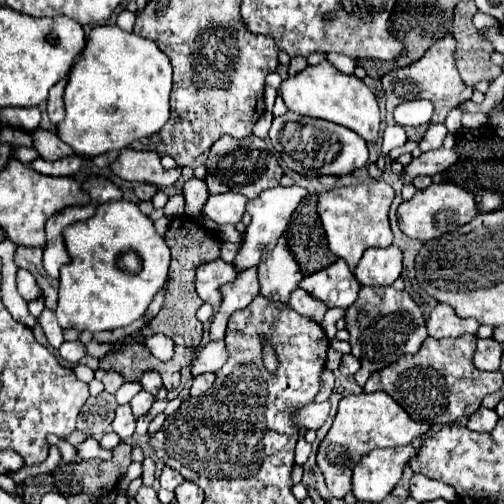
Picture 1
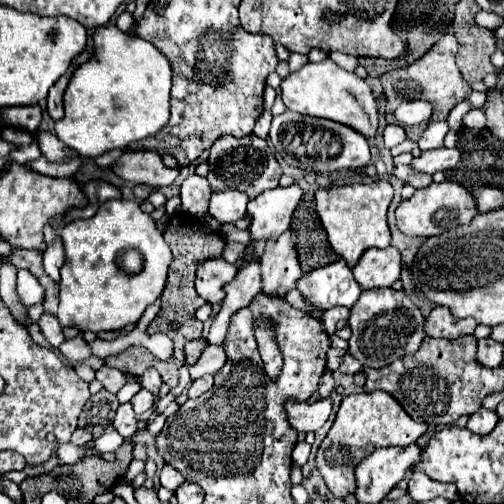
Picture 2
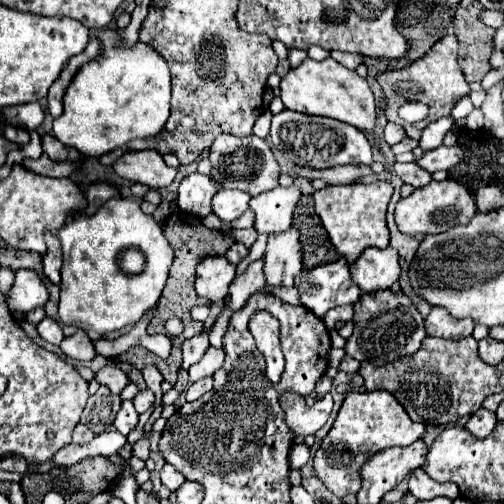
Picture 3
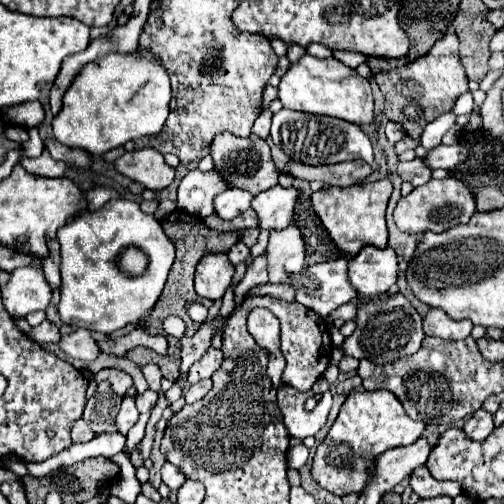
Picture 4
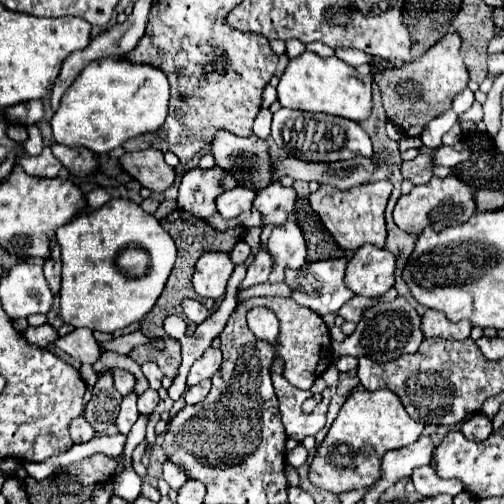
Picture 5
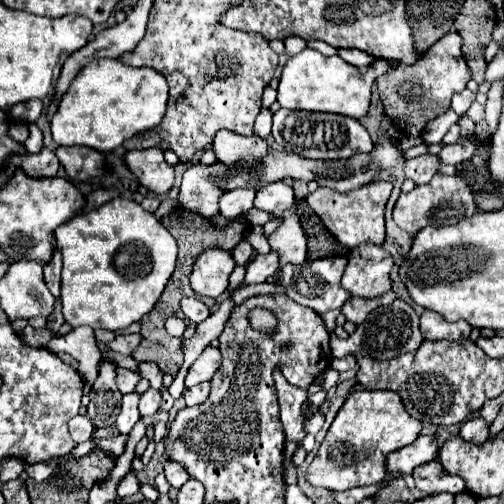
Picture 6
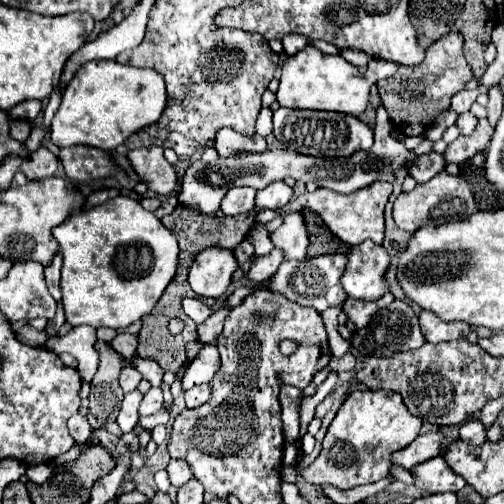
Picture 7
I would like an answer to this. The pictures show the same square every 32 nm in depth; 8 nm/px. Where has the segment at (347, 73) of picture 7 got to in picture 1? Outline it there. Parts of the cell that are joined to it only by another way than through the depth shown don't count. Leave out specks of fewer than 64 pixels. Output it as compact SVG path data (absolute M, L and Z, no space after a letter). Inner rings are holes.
M322 60L316 66L306 66L298 76L286 78L284 84L280 84L280 96L288 110L300 116L312 116L352 128L352 132L362 136L368 144L376 144L380 138L380 108L374 92L354 74L340 74L328 60Z

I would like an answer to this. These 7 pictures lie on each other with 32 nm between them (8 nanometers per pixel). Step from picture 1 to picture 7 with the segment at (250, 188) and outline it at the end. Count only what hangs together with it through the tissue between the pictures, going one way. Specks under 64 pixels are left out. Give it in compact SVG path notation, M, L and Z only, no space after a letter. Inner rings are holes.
M222 128L216 134L214 148L216 148L220 158L238 156L240 152L266 152L268 150L266 140L262 136L258 136L258 134L244 136L244 134L238 134L238 132L230 130L230 128Z

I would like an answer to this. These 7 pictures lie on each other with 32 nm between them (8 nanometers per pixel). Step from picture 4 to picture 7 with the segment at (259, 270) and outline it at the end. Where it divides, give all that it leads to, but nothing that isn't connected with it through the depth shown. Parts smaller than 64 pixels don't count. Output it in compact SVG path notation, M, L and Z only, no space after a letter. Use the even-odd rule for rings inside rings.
M274 248L270 254L256 258L256 260L252 262L252 266L250 266L246 278L248 278L250 282L262 282L262 280L272 278L272 276L276 274L276 268L278 268L278 266L282 264L282 260L284 260L282 256L284 256L284 254L282 254L278 248Z

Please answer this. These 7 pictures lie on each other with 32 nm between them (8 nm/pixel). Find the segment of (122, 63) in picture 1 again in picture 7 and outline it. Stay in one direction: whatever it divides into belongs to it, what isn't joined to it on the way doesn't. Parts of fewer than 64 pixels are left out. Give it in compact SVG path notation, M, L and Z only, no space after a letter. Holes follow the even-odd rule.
M96 60L94 66L82 66L74 74L72 82L66 86L62 94L62 104L50 126L52 142L58 148L84 144L84 146L112 152L116 150L116 146L120 146L126 138L130 138L138 130L144 130L146 126L156 124L160 116L164 114L164 108L166 108L166 84L164 84L164 78L156 70L122 66L116 60Z

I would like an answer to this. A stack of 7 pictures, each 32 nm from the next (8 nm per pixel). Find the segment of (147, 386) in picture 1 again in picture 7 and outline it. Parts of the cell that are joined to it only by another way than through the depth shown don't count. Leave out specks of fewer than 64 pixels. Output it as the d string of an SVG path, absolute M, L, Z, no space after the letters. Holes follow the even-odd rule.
M134 358L134 366L136 370L152 384L152 386L160 386L162 384L162 368L154 362L154 360L140 360L140 358Z

